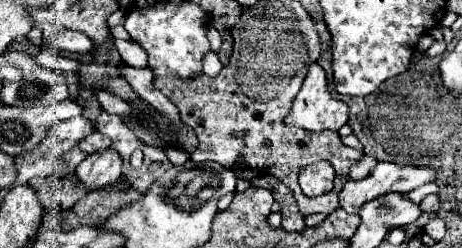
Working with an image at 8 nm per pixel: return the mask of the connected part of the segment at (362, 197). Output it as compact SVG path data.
M381 161L365 179L345 183L343 191L339 193L339 205L347 213L357 213L365 201L371 201L391 191L407 193L435 179L437 179L435 167L397 165L391 161Z

